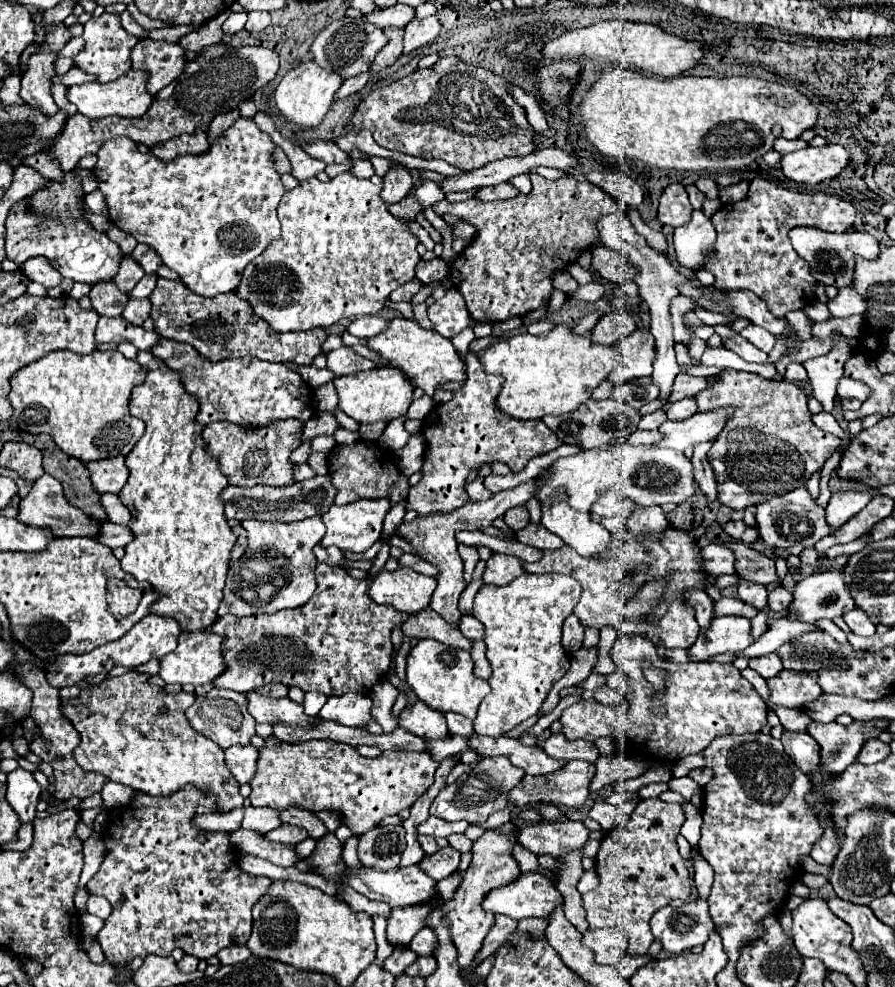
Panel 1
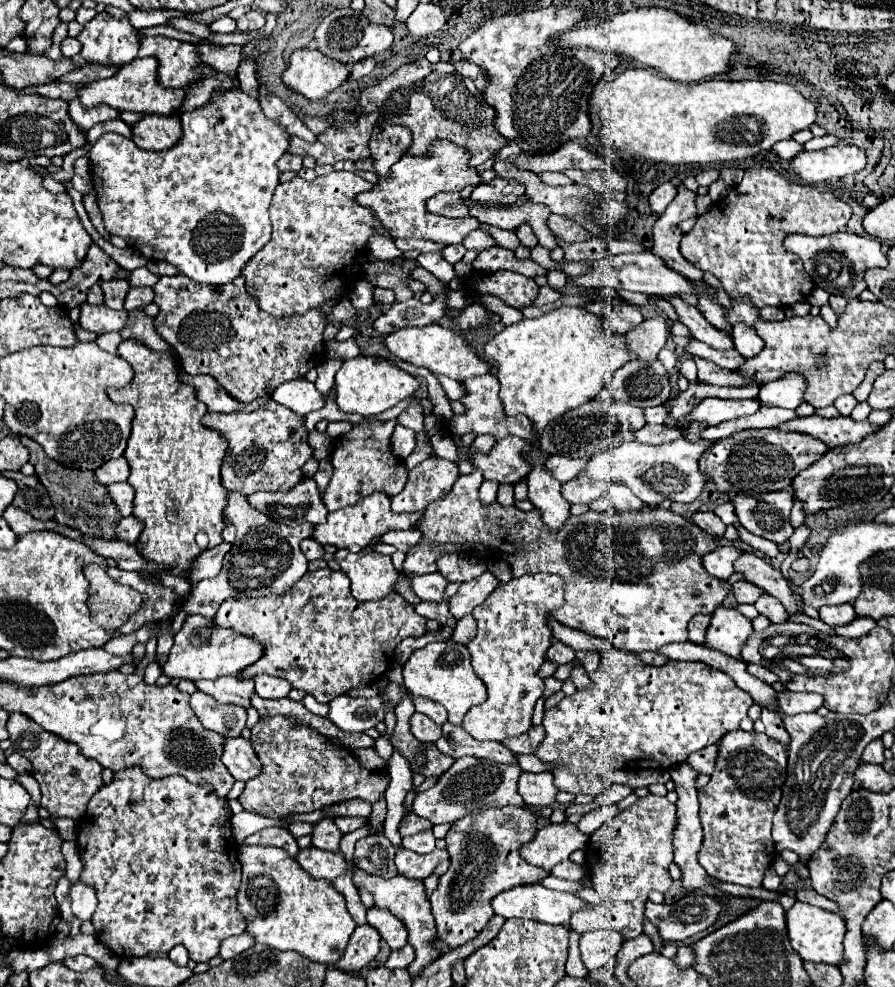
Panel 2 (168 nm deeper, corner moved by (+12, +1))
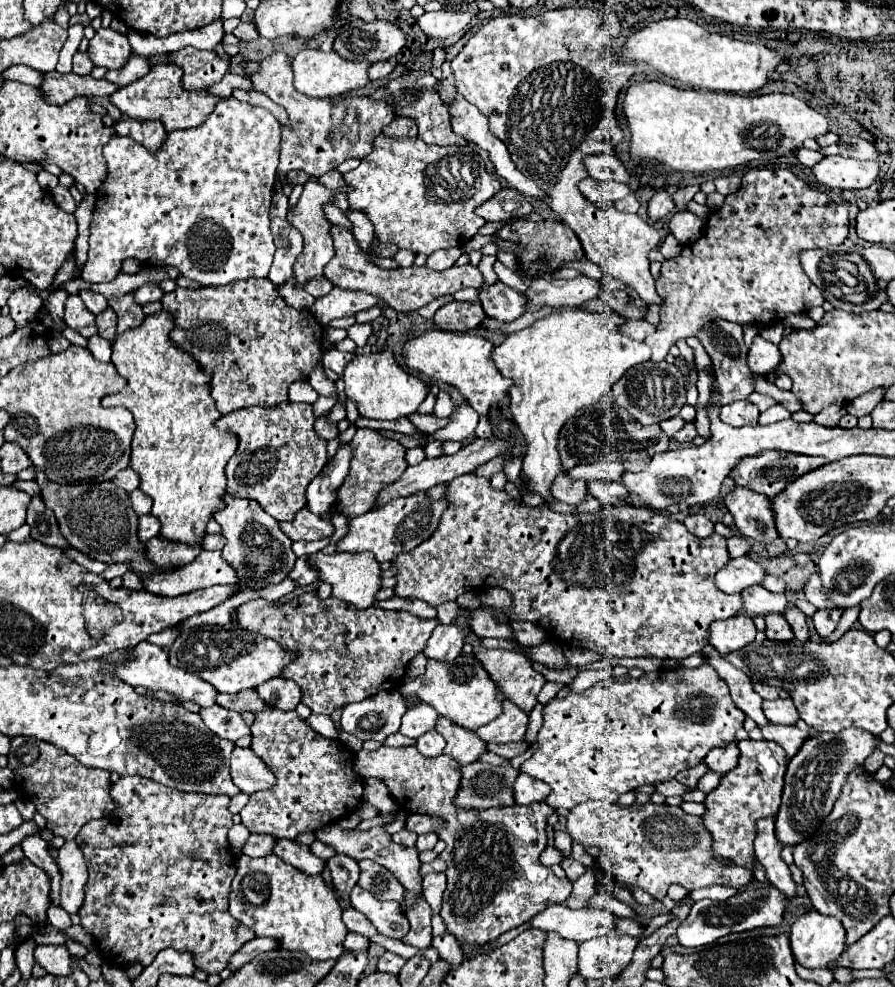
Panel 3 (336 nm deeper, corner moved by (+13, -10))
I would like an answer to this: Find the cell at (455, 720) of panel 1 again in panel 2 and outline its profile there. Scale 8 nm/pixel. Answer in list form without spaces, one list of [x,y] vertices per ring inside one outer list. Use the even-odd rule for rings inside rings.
[[[412,696],[412,702],[414,702],[414,708],[416,712],[420,714],[426,714],[428,718],[432,718],[438,726],[442,726],[446,722],[446,710],[442,704],[434,702],[434,700],[428,700],[424,696]]]

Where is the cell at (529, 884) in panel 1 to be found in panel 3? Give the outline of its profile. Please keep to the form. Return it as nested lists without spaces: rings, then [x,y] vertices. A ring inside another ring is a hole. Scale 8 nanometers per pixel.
[[[549,903],[543,911],[533,915],[529,927],[541,931],[559,933],[563,939],[583,943],[587,939],[605,935],[615,929],[615,915],[611,911],[593,909],[569,909],[563,903]]]

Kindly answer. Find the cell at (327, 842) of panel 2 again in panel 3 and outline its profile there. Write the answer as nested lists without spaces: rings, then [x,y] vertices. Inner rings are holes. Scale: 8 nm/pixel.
[[[333,855],[331,859],[327,859],[327,867],[331,871],[335,889],[341,893],[343,903],[349,903],[349,893],[355,887],[357,879],[359,879],[359,865],[355,859],[349,859],[347,855]]]

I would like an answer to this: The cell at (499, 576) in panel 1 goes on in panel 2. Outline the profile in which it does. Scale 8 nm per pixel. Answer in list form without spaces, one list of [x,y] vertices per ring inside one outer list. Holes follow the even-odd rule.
[[[484,572],[482,576],[460,584],[458,592],[450,600],[450,614],[456,620],[470,614],[478,604],[486,600],[486,596],[490,596],[490,592],[494,592],[496,586],[498,586],[498,580],[490,572]]]

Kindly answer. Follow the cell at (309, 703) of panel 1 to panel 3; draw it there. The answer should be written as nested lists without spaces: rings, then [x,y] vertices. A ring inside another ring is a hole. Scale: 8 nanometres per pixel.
[[[311,713],[309,717],[307,717],[307,723],[317,731],[317,733],[321,733],[323,737],[337,737],[337,727],[335,727],[335,723],[331,721],[331,717],[329,715],[315,715],[315,713]]]

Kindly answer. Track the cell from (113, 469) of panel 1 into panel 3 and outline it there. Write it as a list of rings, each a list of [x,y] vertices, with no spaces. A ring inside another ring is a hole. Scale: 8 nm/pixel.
[[[127,467],[113,477],[113,483],[125,491],[135,491],[139,487],[139,475],[131,467]]]

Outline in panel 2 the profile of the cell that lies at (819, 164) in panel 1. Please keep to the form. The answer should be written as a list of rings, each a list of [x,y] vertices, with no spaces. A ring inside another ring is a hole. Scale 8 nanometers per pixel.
[[[832,146],[816,152],[800,152],[792,160],[792,170],[806,184],[828,182],[864,170],[868,164],[866,154],[858,146]]]

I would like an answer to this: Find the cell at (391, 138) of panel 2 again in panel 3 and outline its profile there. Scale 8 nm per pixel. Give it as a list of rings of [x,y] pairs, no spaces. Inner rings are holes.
[[[393,119],[381,133],[391,139],[413,139],[417,137],[417,125],[413,119]]]

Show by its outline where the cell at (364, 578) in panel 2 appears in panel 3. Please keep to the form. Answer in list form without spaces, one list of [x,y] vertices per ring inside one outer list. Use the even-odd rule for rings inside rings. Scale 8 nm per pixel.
[[[321,551],[313,555],[311,559],[315,563],[315,567],[319,569],[319,577],[327,583],[331,583],[333,587],[333,597],[343,599],[347,603],[351,603],[353,607],[359,609],[367,609],[375,605],[375,595],[381,591],[381,565],[377,563],[377,559],[373,559],[373,555],[369,553],[333,553],[333,555],[323,555]]]

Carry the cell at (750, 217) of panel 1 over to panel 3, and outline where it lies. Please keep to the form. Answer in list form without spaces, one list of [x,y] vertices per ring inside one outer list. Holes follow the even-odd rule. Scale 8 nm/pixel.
[[[753,169],[743,177],[739,191],[727,195],[725,203],[709,215],[707,227],[709,229],[701,239],[685,245],[675,259],[663,261],[661,277],[657,279],[657,293],[665,299],[661,307],[661,321],[657,331],[645,339],[645,343],[653,349],[651,361],[655,363],[661,363],[679,339],[695,335],[709,319],[721,317],[739,325],[753,323],[759,327],[823,305],[825,299],[821,291],[801,269],[797,255],[803,249],[841,245],[849,233],[849,215],[845,205],[833,203],[825,191],[809,187],[787,169]]]

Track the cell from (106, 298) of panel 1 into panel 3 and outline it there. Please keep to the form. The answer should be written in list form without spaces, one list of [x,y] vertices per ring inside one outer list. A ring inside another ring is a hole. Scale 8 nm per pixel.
[[[81,291],[81,293],[79,293],[79,297],[83,299],[85,307],[87,307],[91,313],[95,313],[95,315],[107,309],[107,299],[105,299],[103,295],[95,293],[95,291]]]

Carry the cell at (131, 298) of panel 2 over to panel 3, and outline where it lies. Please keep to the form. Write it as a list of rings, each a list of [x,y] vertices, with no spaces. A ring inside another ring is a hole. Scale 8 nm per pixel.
[[[143,285],[141,289],[137,289],[133,293],[133,297],[137,299],[139,305],[147,305],[147,303],[153,303],[153,301],[159,301],[163,297],[163,291],[157,287],[157,285]]]

